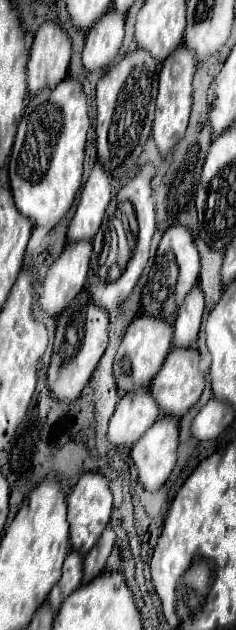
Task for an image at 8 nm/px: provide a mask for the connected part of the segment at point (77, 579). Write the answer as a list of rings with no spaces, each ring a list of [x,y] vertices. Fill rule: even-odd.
[[[70,552],[64,560],[64,570],[62,570],[62,578],[60,582],[52,588],[50,596],[48,596],[48,604],[52,608],[52,612],[56,614],[62,606],[62,602],[82,584],[82,556],[76,552]]]

